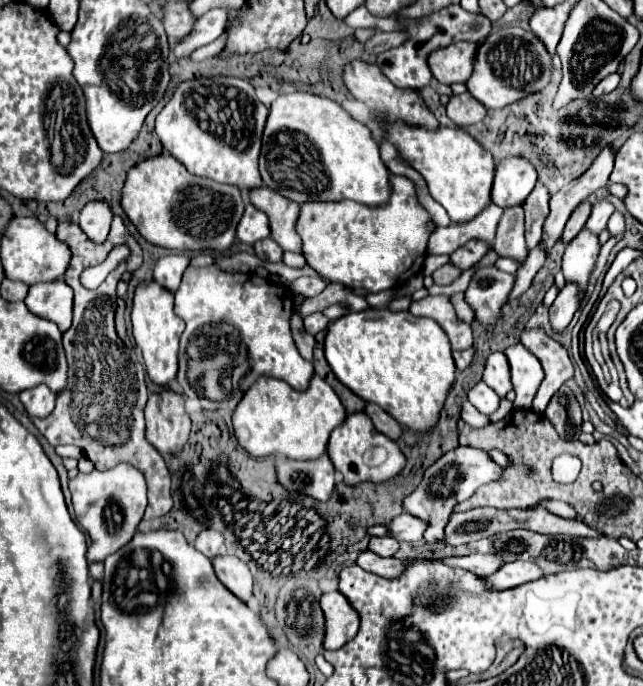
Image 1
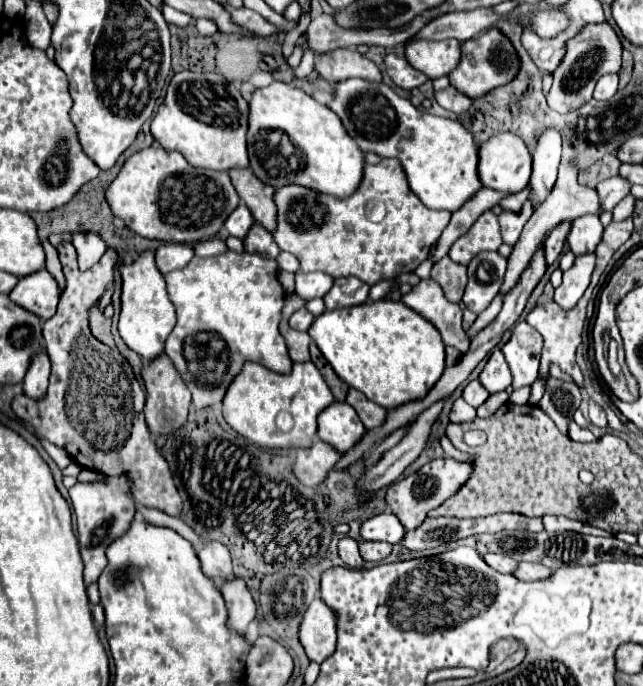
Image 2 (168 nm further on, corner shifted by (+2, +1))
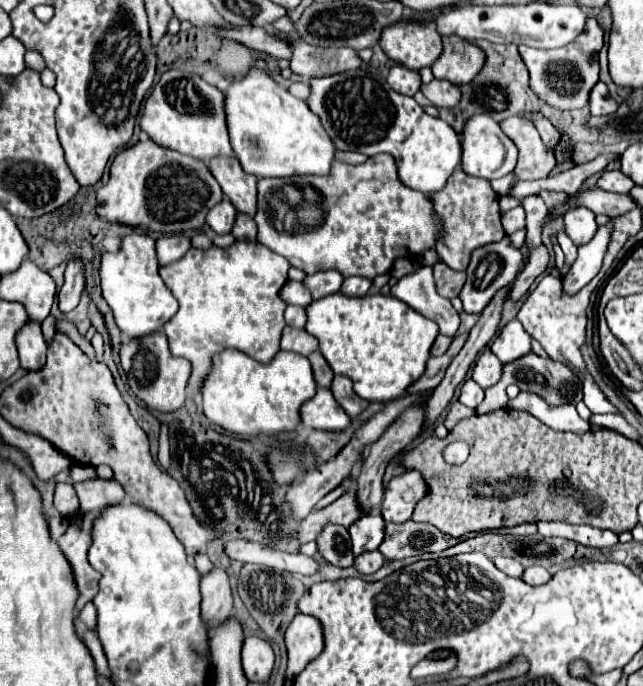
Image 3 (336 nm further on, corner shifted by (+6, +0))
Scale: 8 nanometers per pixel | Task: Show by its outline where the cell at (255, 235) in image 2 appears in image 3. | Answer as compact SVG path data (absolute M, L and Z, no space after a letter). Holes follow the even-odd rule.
M236 213L232 235L238 241L256 241L256 223L246 213Z

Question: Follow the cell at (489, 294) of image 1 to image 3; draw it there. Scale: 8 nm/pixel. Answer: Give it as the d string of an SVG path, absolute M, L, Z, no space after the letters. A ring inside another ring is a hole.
M506 235L504 239L496 241L496 243L490 243L490 245L484 245L484 247L478 247L474 253L472 253L472 259L470 259L470 265L466 269L466 283L460 291L460 299L462 299L462 305L464 305L464 311L466 313L482 313L482 309L492 301L492 297L496 295L496 291L504 289L506 285L510 285L520 267L522 267L522 259L524 255L520 253L518 247L514 247L510 243L510 237Z

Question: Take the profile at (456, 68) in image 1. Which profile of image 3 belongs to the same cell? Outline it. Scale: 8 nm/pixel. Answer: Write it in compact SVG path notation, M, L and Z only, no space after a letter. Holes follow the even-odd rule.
M402 19L380 35L382 51L408 69L430 67L442 53L442 39L434 21Z

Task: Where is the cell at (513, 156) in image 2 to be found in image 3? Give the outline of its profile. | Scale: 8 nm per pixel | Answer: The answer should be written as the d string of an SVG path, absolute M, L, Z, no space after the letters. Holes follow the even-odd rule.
M480 113L476 117L470 117L464 123L462 135L460 135L460 143L462 143L462 169L464 173L472 175L472 177L482 177L482 179L498 179L504 177L508 173L514 171L516 167L516 159L518 159L518 149L512 143L512 139L508 139L502 129L498 127L496 121L492 121L492 117L488 117L486 113Z

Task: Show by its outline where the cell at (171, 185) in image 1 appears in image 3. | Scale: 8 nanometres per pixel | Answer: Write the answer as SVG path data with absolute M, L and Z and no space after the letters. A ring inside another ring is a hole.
M146 139L118 151L110 179L98 189L96 199L96 213L112 223L148 227L150 233L186 233L202 227L204 215L222 201L222 189L204 161Z

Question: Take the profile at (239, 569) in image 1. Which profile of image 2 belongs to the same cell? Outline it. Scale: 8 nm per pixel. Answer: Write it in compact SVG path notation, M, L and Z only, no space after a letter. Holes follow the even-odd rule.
M232 576L232 580L224 580L220 592L228 606L228 624L238 634L246 634L246 626L256 616L256 602L244 582L244 578Z

